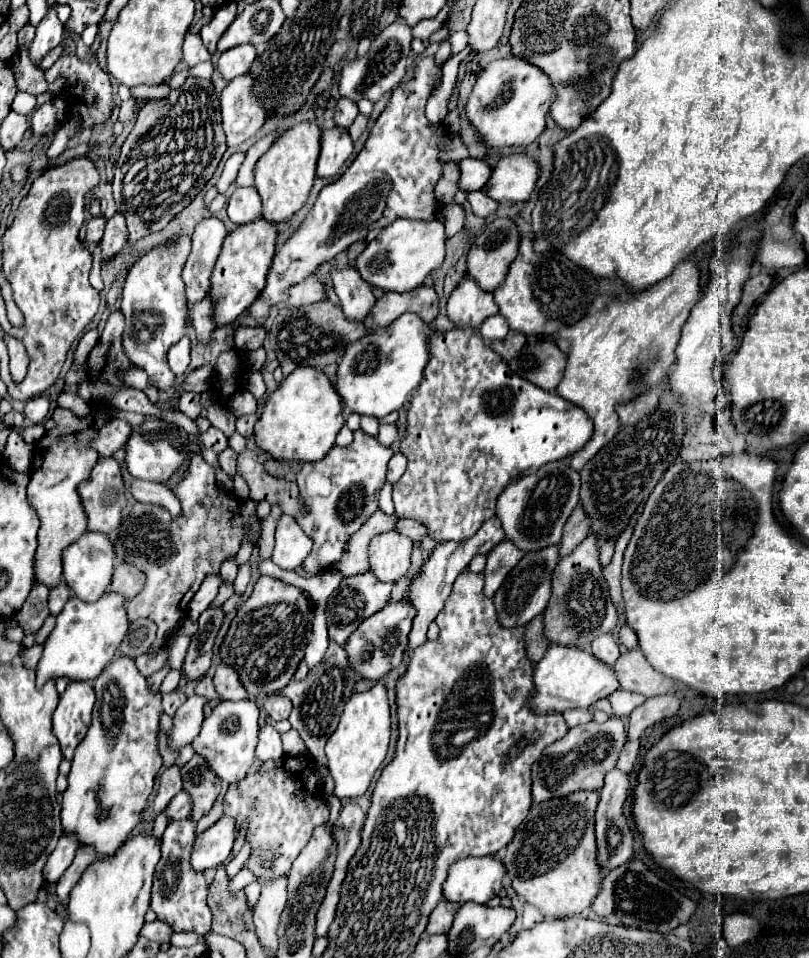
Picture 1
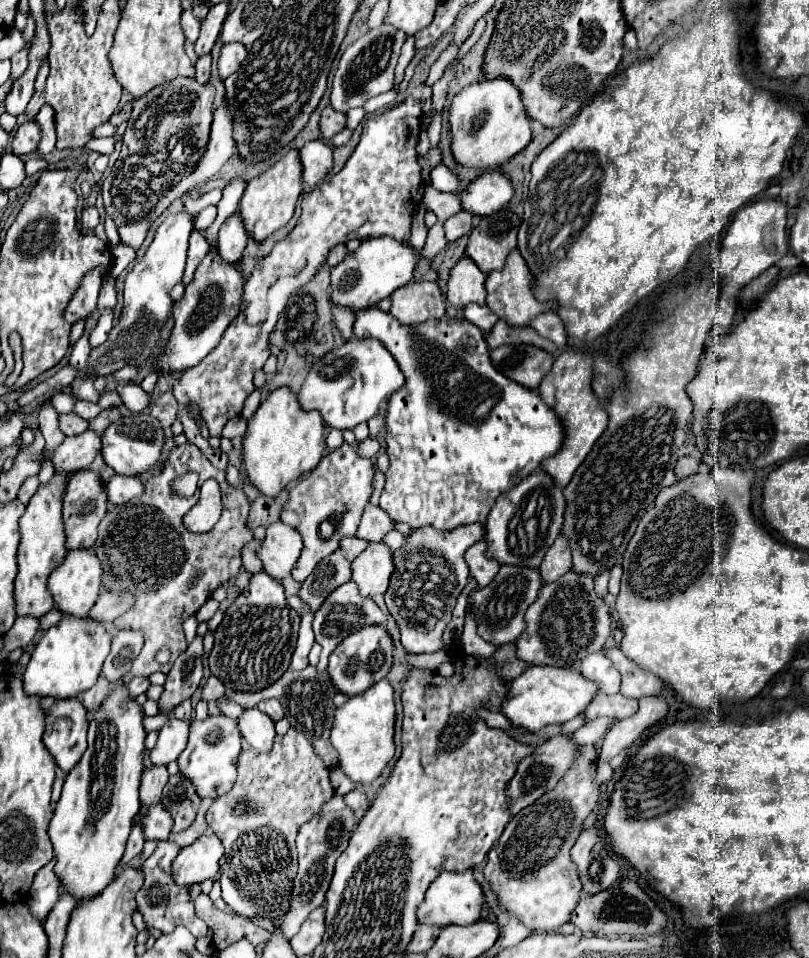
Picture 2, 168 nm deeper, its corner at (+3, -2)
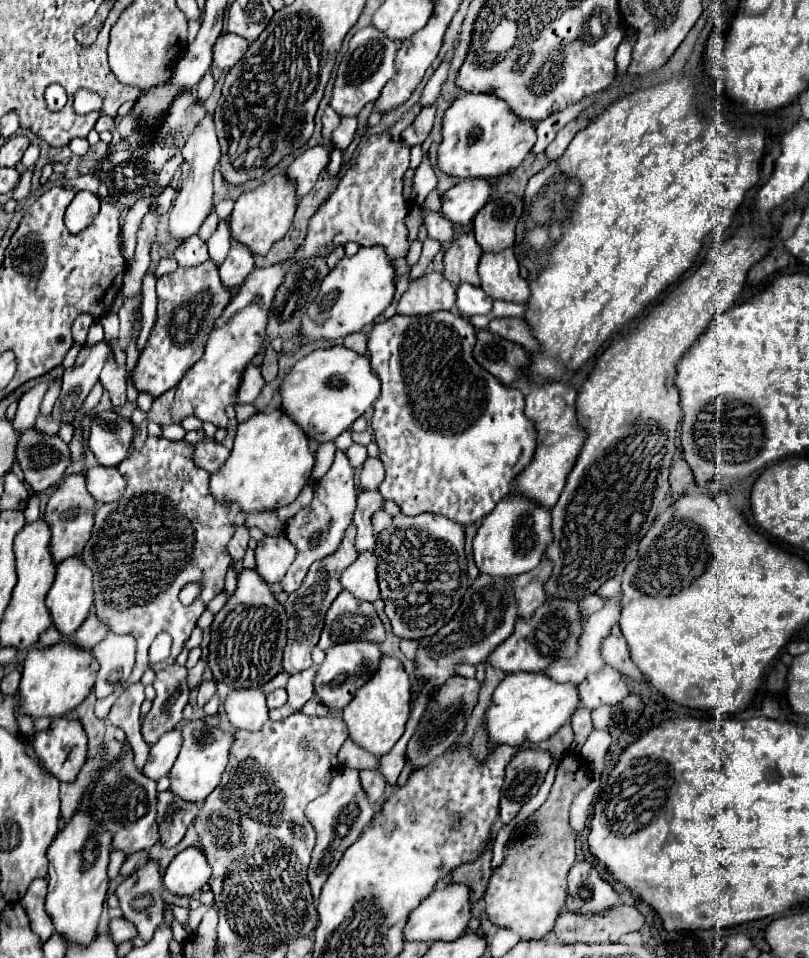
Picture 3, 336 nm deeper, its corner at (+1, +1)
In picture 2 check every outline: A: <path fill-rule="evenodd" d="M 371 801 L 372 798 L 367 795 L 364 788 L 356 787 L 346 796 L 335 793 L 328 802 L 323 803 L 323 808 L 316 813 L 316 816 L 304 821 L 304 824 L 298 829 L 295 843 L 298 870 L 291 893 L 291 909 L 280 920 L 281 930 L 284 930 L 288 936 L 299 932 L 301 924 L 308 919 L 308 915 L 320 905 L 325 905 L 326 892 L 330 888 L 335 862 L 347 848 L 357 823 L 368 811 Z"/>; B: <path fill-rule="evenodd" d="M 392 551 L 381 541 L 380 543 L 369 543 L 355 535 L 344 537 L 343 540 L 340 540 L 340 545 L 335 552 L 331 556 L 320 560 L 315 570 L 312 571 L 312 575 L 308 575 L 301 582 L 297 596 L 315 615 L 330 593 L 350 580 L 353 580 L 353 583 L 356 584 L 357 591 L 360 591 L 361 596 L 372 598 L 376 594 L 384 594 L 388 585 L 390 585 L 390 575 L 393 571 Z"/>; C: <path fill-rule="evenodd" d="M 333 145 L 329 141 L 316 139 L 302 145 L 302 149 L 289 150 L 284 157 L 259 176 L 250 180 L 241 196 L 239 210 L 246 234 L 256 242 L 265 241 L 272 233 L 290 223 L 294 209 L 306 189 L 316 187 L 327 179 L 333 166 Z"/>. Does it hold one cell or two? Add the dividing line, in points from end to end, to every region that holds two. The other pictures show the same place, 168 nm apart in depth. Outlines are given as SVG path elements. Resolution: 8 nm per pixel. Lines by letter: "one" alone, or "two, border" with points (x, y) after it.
A: two, border (343, 796), (344, 802), (353, 812), (357, 822)
B: two, border (369, 543), (351, 561), (351, 579)
C: two, border (299, 151), (298, 158), (304, 188)

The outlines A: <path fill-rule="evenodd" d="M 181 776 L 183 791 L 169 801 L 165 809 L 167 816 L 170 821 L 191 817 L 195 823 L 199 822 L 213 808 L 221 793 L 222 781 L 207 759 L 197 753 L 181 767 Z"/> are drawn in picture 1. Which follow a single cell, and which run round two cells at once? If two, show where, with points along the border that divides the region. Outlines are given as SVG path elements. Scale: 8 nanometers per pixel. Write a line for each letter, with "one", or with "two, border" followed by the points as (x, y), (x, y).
A: two, border (183, 790), (192, 801), (190, 816)

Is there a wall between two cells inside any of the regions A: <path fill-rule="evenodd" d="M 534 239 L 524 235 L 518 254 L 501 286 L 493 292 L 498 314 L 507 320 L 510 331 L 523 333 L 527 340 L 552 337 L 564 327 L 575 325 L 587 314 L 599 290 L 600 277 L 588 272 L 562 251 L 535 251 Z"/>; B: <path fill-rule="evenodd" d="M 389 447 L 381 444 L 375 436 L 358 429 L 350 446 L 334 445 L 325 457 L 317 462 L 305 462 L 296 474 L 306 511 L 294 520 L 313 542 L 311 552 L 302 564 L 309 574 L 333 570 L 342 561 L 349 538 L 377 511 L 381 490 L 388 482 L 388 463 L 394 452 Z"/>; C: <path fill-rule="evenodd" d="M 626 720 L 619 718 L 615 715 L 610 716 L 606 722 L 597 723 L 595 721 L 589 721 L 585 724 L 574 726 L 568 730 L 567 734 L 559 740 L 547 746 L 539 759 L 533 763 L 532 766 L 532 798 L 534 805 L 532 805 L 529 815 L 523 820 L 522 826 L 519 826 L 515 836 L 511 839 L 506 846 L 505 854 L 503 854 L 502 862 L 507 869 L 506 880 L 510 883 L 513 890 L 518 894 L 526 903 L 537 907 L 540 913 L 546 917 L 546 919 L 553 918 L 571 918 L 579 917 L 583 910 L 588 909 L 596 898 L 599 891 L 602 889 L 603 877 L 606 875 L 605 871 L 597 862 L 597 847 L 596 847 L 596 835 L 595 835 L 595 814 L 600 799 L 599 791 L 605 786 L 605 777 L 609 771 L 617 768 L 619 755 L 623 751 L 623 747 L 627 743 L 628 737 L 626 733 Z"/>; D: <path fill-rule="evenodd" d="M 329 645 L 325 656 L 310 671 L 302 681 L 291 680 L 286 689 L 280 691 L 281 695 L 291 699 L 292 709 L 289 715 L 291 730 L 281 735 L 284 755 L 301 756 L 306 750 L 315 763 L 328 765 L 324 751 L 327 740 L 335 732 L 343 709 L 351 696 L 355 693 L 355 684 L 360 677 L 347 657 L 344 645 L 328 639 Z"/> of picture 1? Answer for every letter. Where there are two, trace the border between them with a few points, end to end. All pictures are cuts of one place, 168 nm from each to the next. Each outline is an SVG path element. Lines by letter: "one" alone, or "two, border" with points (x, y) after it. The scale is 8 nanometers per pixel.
A: one
B: one
C: two, border (598, 791), (581, 789), (560, 797), (552, 797), (534, 803)
D: two, border (291, 727), (302, 739), (306, 749)

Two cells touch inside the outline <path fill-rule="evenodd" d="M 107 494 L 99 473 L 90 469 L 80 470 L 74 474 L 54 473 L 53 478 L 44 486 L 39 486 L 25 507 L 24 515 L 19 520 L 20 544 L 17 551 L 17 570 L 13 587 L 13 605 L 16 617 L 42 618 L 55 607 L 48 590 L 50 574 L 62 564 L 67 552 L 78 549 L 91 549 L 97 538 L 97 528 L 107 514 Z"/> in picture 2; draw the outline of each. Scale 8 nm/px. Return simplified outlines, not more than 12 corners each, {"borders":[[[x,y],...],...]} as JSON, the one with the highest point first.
{"borders":[[[99,473],[69,475],[61,500],[65,548],[91,549],[107,514]],[[69,474],[39,486],[19,520],[16,617],[55,607],[50,574],[66,557]]]}

